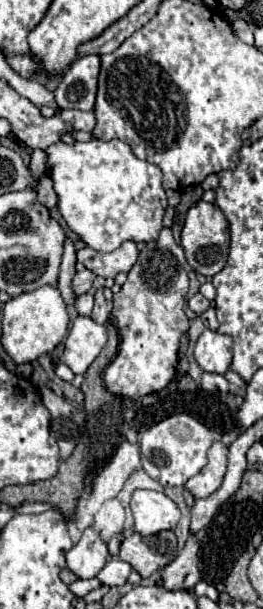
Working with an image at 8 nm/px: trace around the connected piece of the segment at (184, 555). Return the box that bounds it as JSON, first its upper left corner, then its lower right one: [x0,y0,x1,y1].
[163,533,201,591]

